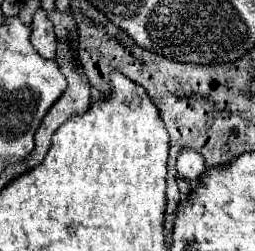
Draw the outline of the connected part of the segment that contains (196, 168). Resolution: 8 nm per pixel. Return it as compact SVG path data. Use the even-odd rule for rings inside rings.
M181 148L179 156L177 156L177 174L181 178L185 178L189 184L197 184L201 172L205 168L205 160L199 152L195 152L193 148Z

